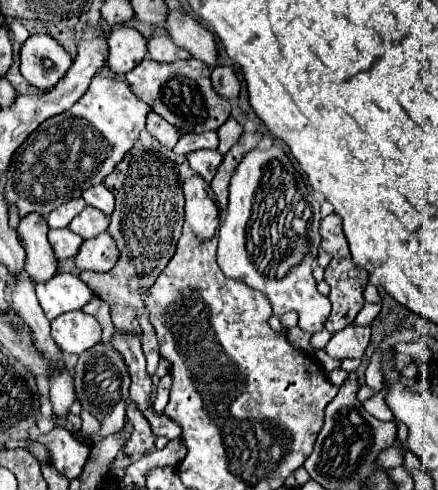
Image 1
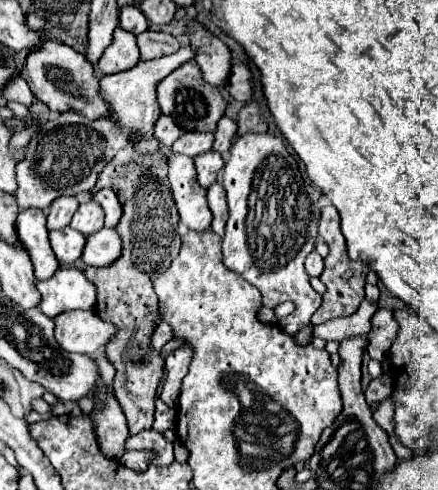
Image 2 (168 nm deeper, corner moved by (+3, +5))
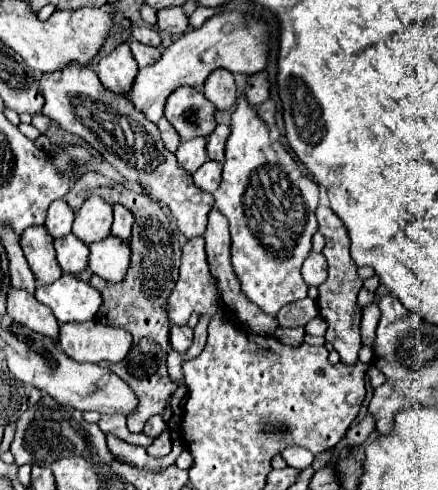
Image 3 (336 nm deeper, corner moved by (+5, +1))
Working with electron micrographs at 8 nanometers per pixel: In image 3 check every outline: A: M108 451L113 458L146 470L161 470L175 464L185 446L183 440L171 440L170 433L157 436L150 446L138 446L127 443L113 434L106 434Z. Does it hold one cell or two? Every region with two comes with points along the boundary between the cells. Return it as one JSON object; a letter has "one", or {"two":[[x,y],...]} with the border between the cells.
{"A":{"two":[[172,441],[169,451],[164,456],[150,456],[145,450],[146,447]]}}

